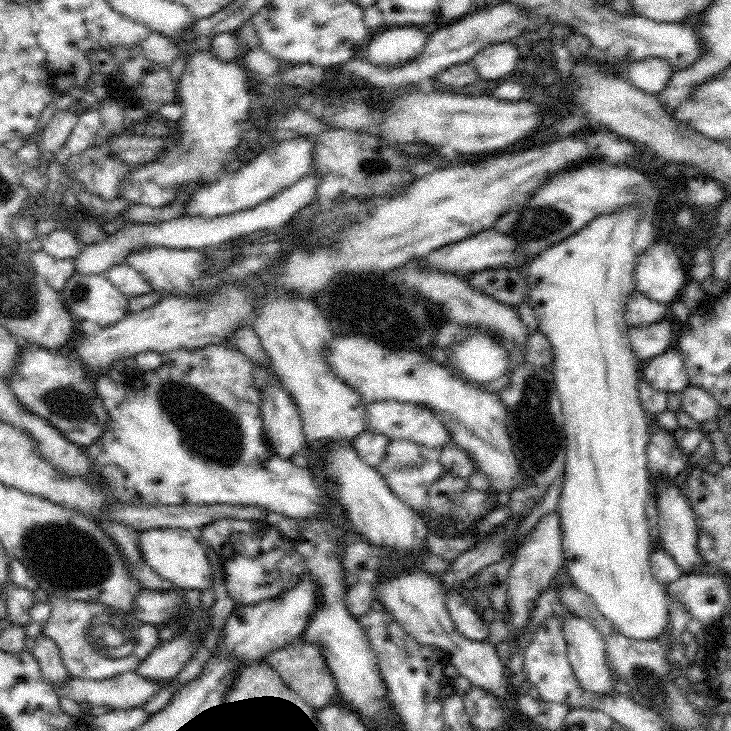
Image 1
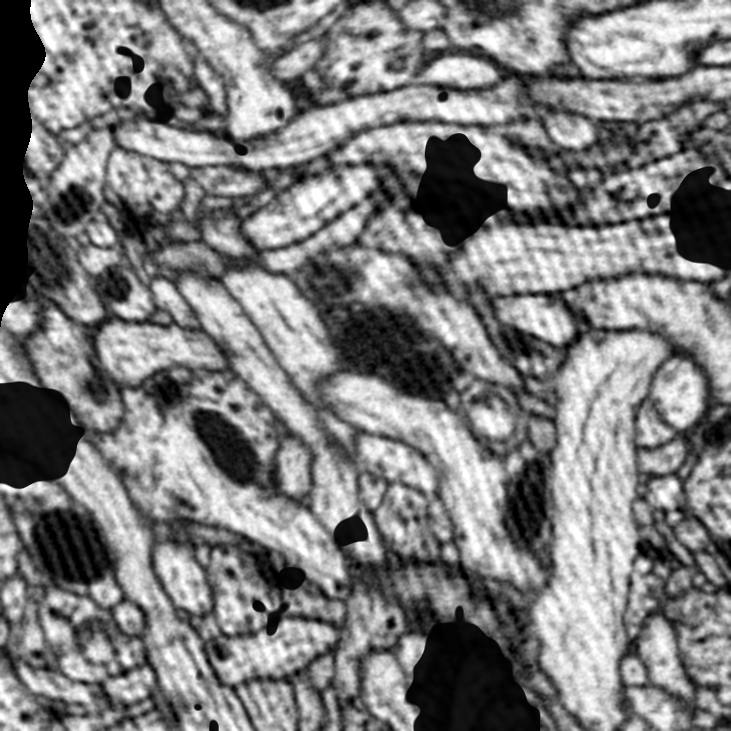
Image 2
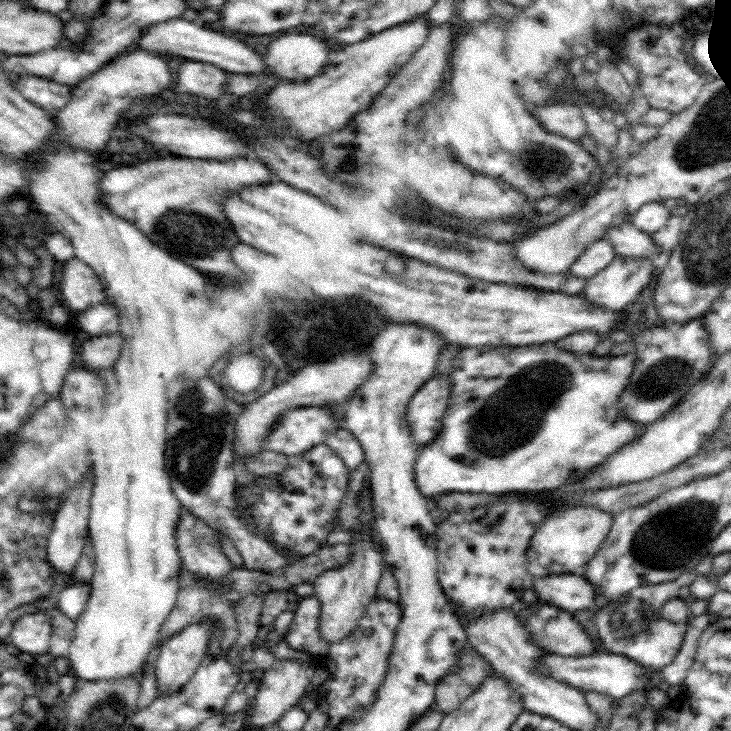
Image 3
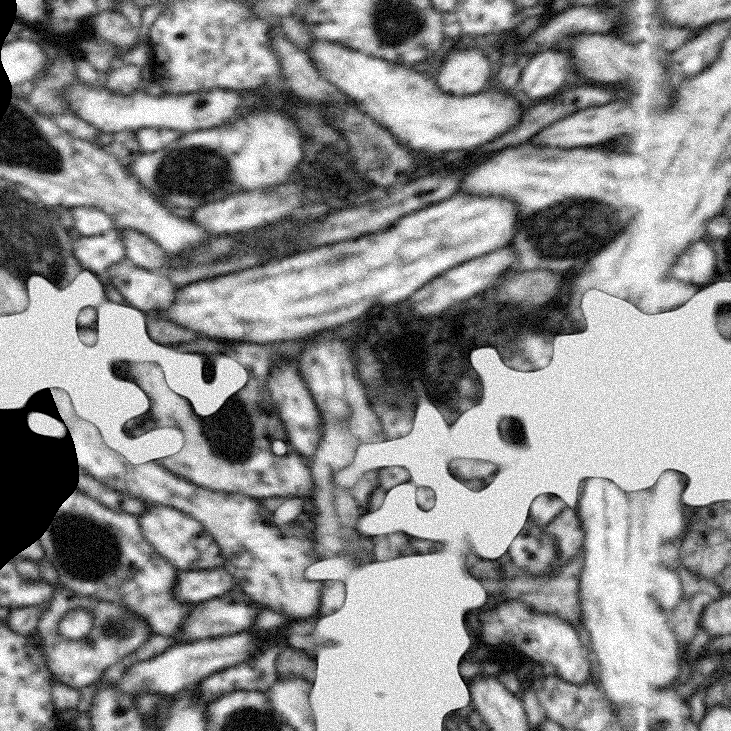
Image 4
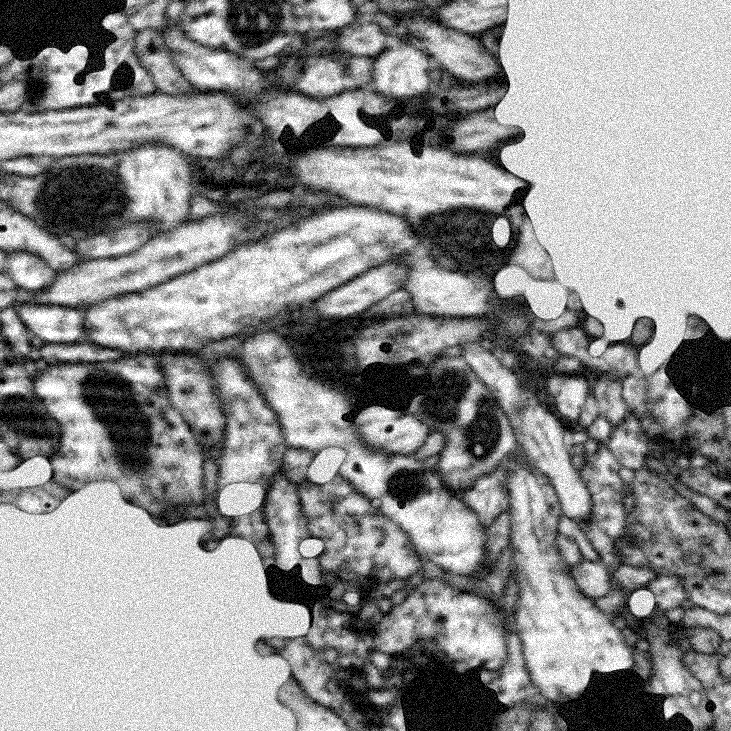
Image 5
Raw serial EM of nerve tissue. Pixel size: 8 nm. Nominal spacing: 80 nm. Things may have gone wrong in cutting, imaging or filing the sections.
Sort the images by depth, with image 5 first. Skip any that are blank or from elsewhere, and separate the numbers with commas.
5, 4, 3, 1, 2

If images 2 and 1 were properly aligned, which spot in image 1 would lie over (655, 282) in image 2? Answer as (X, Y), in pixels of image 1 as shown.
(606, 183)

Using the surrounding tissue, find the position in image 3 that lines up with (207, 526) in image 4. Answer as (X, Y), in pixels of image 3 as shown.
(541, 524)

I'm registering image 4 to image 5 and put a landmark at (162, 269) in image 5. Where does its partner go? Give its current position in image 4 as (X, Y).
(268, 252)

